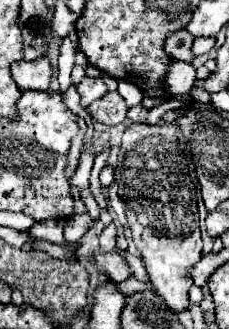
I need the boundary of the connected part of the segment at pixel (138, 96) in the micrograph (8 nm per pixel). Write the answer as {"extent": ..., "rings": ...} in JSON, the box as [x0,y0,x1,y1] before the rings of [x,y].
{"extent":[119,83,143,107],"rings":[[[119,83],[119,93],[121,93],[121,97],[125,99],[125,103],[129,105],[129,107],[135,107],[137,103],[141,103],[141,99],[143,99],[143,93],[141,93],[141,89],[137,87],[137,85],[131,85],[131,83]]]}

